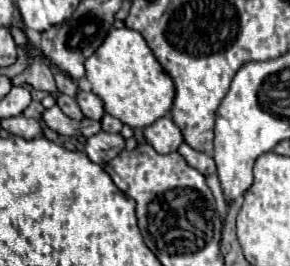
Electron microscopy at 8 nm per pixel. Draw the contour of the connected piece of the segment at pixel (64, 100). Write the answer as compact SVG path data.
M57 93L55 99L57 99L57 105L61 107L61 111L65 115L69 115L71 119L83 119L83 113L81 113L81 109L79 109L79 105L77 105L77 101L73 97L63 95L63 93Z

